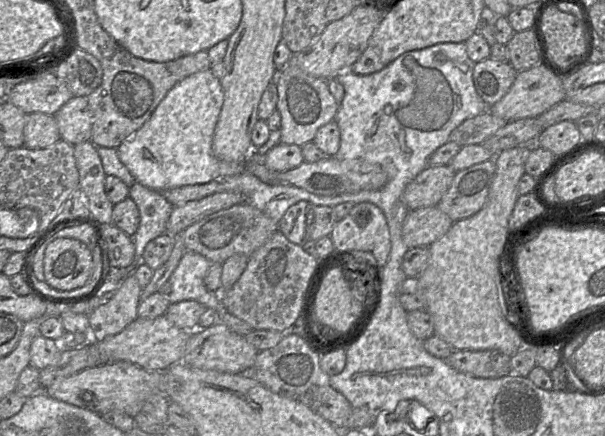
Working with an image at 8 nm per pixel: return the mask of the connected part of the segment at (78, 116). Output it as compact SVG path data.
M73 96L53 116L62 140L71 145L91 141L92 111L87 96Z

